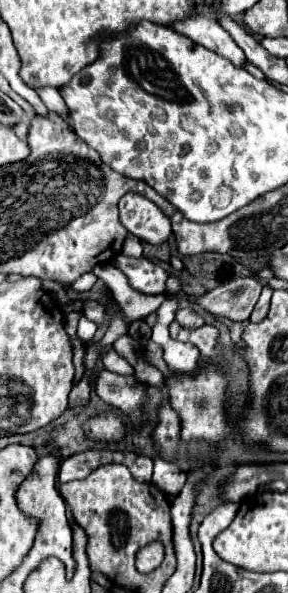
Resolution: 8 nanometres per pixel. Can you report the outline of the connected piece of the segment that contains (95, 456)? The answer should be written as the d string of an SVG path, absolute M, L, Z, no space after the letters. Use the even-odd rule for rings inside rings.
M99 449L75 453L61 463L59 479L61 483L67 483L71 479L83 479L88 477L97 465L99 465Z

